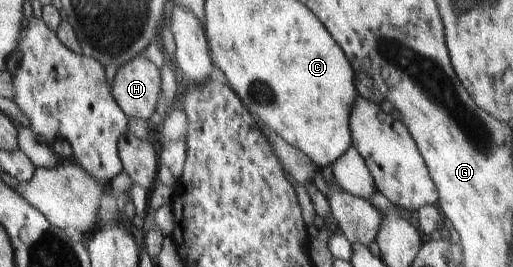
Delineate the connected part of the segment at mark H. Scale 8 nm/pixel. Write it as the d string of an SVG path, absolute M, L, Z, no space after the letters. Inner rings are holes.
M143 53L116 71L111 95L128 118L147 121L156 111L160 94L160 70Z

